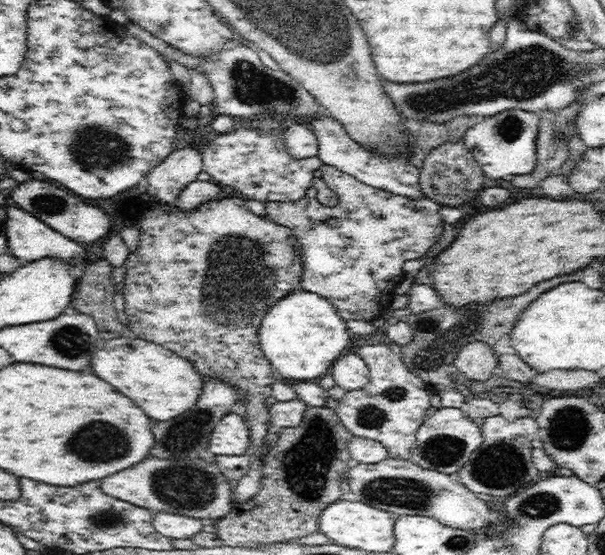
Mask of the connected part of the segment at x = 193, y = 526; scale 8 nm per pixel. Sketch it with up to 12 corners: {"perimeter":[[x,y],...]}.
{"perimeter":[[155,513],[154,528],[164,537],[190,538],[204,526],[200,519]]}

